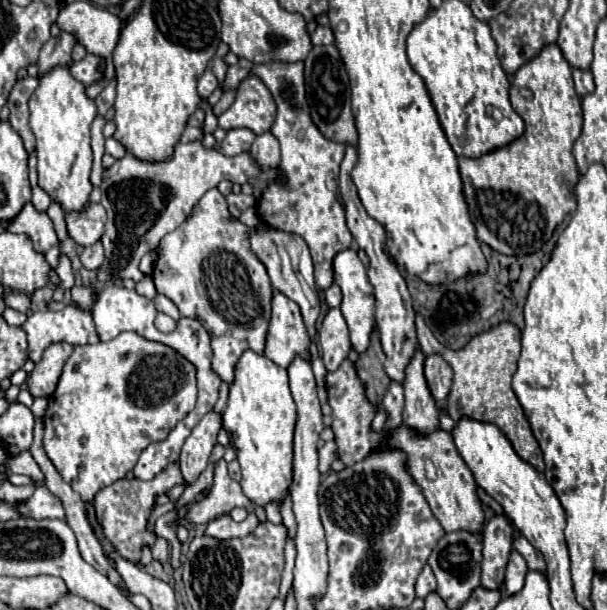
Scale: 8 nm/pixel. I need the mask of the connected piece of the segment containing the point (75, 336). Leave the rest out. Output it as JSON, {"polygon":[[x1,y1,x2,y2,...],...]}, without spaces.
{"polygon":[[75,303,67,305,61,311,39,311,33,313,23,329,29,339,29,359,37,363,45,347,57,341,67,341,71,345,87,345,97,343,99,335,95,331,95,323,91,313,79,309]]}

